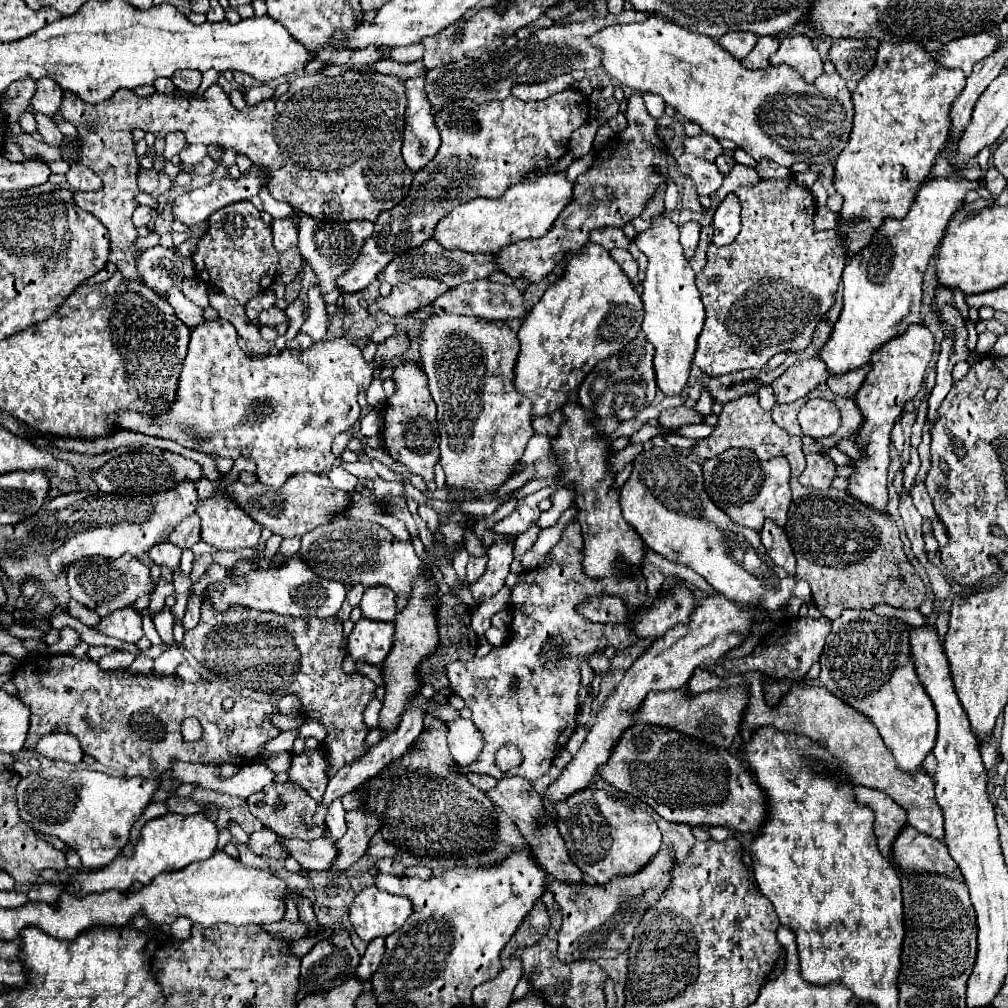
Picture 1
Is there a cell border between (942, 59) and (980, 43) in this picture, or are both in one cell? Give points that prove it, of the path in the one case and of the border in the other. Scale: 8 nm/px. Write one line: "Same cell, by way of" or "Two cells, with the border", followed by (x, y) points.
Same cell, by way of (962, 53)

